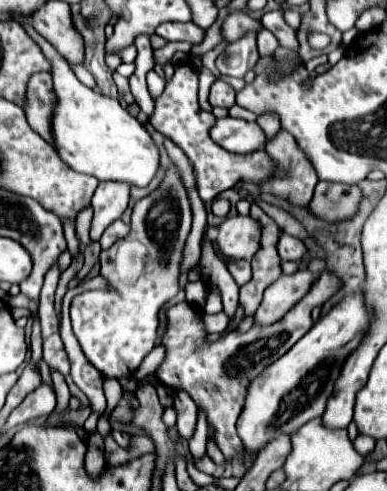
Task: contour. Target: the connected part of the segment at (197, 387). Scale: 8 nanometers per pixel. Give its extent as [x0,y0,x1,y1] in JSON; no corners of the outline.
[155,271,339,459]

